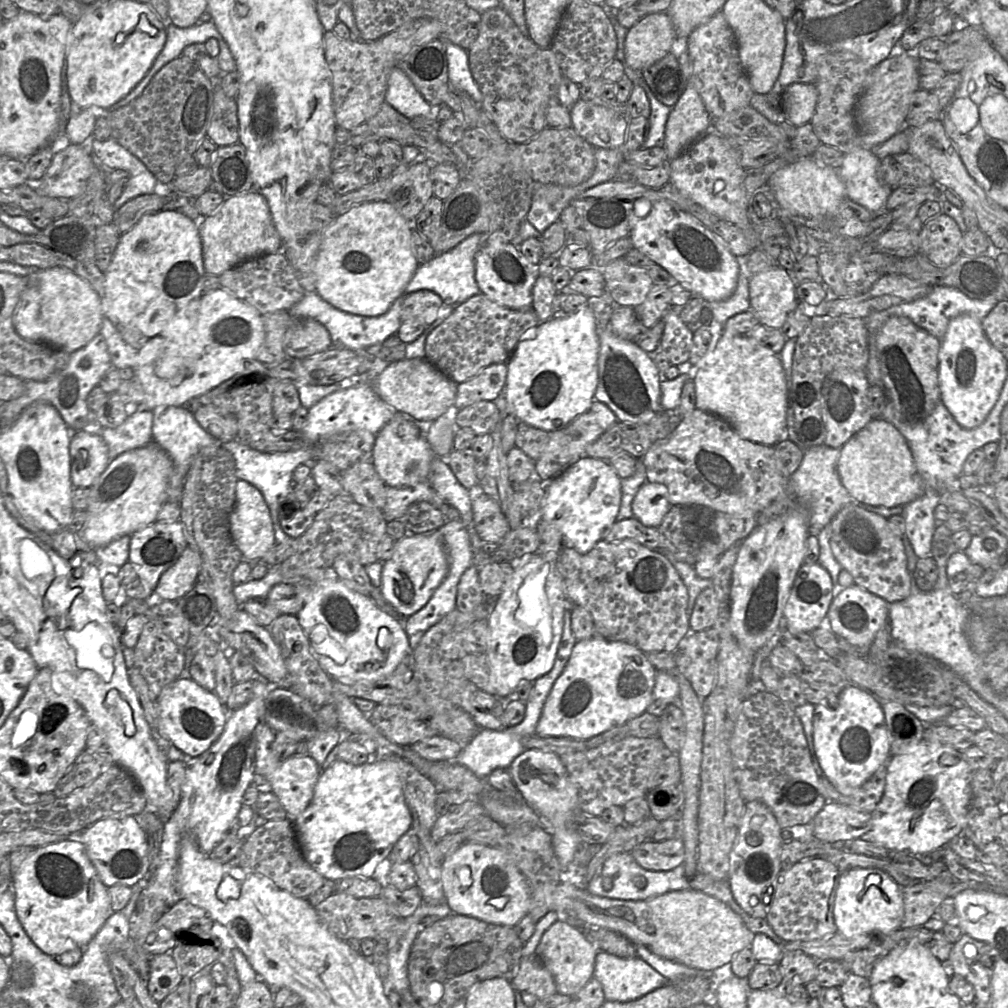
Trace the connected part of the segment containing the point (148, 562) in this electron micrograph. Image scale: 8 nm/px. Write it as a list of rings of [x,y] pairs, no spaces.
[[[156,520],[131,534],[128,562],[134,565],[138,577],[154,590],[161,574],[177,562],[187,546],[185,528],[180,520]]]

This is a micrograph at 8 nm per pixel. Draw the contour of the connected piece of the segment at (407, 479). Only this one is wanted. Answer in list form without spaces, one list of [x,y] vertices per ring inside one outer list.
[[[396,414],[377,433],[372,454],[372,463],[387,486],[411,487],[428,481],[430,466],[435,458],[425,436],[425,424],[419,424],[410,416]]]

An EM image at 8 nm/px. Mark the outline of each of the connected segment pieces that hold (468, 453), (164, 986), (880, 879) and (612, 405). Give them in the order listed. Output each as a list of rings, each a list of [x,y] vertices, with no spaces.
[[[471,448],[465,450],[452,449],[445,461],[458,481],[469,490],[471,500],[483,493],[480,481],[475,474],[477,458]]]
[[[170,952],[152,955],[147,989],[156,1002],[160,1003],[183,980]]]
[[[853,868],[842,872],[834,904],[837,932],[851,939],[866,933],[888,935],[901,927],[904,916],[902,887],[878,868]]]
[[[608,322],[608,327],[598,327],[598,336],[599,336],[599,342],[600,342],[600,349],[599,349],[599,358],[598,358],[598,385],[595,391],[595,399],[597,399],[598,401],[605,403],[616,415],[616,417],[618,418],[618,420],[620,422],[634,422],[634,423],[649,423],[650,421],[652,421],[655,417],[657,417],[661,412],[666,411],[663,410],[662,406],[661,406],[661,391],[660,391],[660,382],[661,382],[661,373],[659,372],[656,364],[654,363],[653,359],[652,359],[652,355],[648,354],[647,352],[645,352],[644,350],[642,350],[633,340],[627,340],[627,339],[622,339],[618,336],[616,336],[612,330],[609,328],[609,322]]]

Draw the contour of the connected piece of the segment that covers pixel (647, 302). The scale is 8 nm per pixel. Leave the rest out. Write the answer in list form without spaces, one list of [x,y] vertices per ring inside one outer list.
[[[653,283],[645,300],[634,308],[643,328],[649,329],[670,309],[670,290],[668,287]]]

